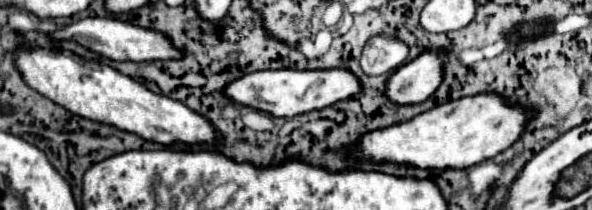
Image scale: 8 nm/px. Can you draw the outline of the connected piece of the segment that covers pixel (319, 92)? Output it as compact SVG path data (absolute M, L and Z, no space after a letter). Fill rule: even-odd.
M262 70L250 72L238 80L228 82L222 88L222 94L242 106L268 112L280 118L292 118L304 112L312 112L314 108L326 108L336 104L338 100L346 100L360 92L358 78L346 70Z

